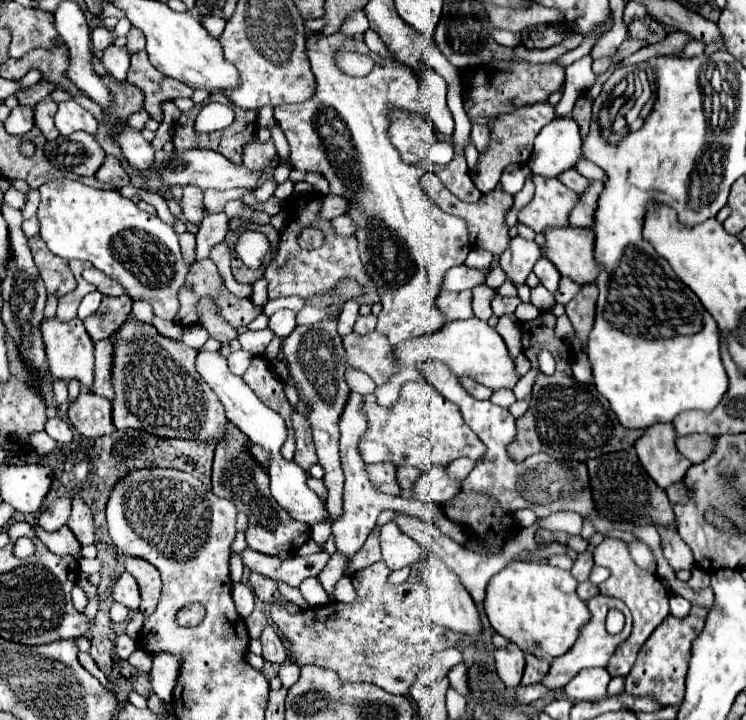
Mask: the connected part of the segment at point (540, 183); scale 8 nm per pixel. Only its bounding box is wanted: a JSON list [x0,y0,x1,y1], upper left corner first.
[518,176,578,232]

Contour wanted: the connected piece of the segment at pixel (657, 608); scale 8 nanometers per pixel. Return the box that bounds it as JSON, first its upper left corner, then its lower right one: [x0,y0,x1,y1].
[594,540,670,676]

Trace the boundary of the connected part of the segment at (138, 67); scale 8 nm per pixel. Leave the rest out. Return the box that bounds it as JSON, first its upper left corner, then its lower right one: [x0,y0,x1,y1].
[126,50,194,122]

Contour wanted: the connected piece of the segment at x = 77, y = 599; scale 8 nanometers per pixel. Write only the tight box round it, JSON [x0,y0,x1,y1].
[72,584,88,613]

